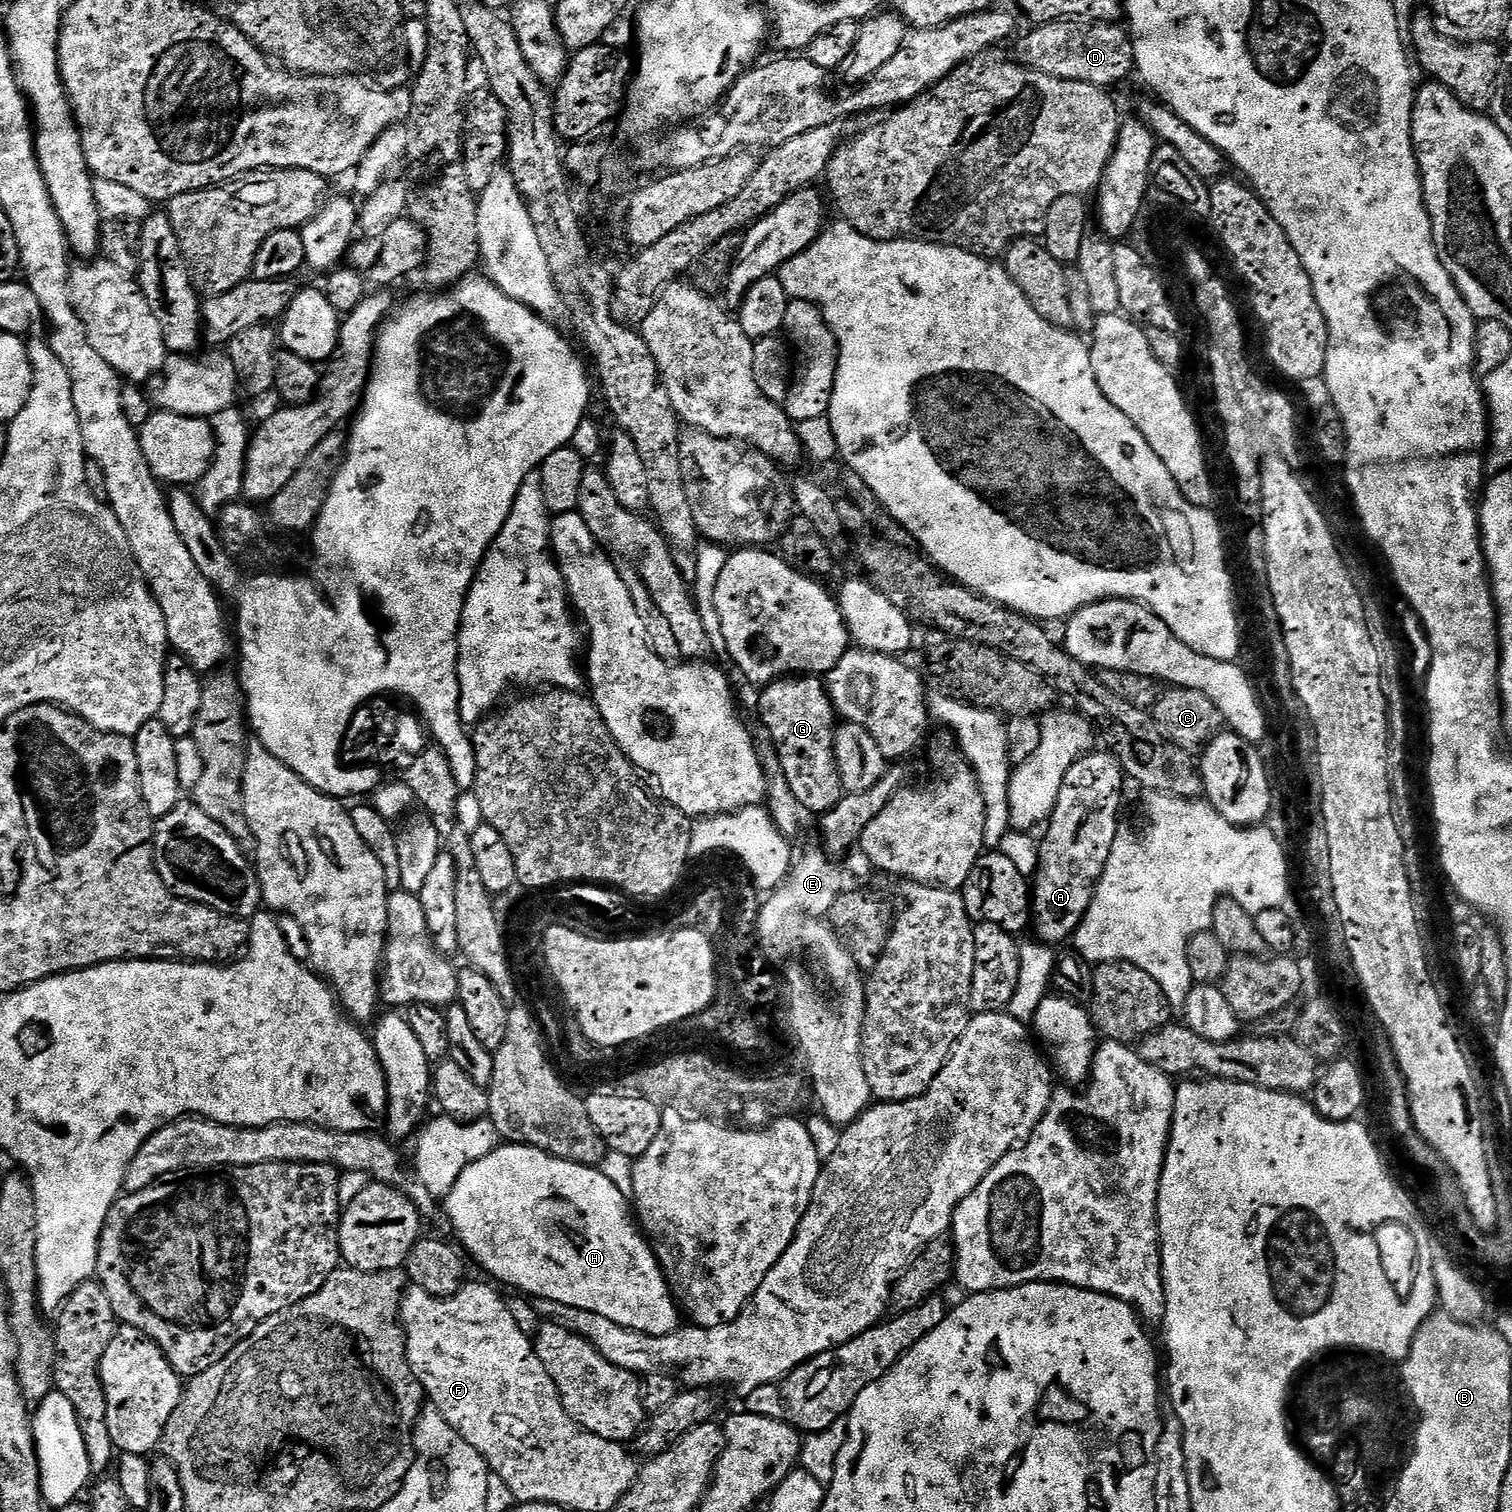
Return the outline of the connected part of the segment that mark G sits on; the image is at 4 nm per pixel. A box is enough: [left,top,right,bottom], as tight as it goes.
[760,674,846,813]

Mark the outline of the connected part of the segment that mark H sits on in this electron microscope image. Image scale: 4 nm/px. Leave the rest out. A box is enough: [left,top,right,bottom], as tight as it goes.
[446,1142,682,1336]

